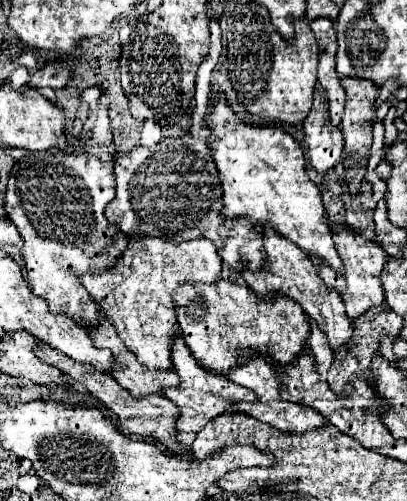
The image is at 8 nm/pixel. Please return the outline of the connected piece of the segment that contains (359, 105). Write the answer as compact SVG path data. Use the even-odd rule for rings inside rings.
M341 78L341 86L347 92L347 102L345 102L345 114L343 114L343 122L341 122L341 132L345 138L345 148L343 148L343 168L345 168L345 182L347 188L351 192L351 196L355 196L359 192L359 186L365 178L365 170L367 170L367 158L369 158L369 148L371 148L371 118L373 118L373 104L375 98L379 94L379 88L375 88L373 82L369 80L361 80L361 78Z

